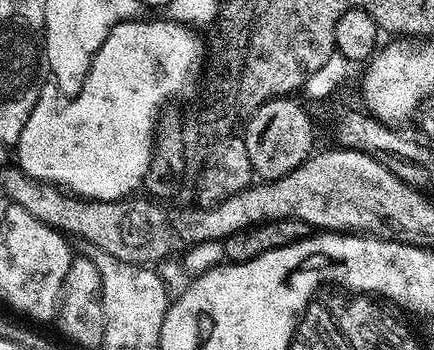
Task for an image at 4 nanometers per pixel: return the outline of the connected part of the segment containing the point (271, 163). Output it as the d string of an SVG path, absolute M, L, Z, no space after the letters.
M295 98L266 100L254 109L247 124L245 139L248 158L254 175L263 180L276 180L301 166L316 151L315 128L311 116L295 101Z

